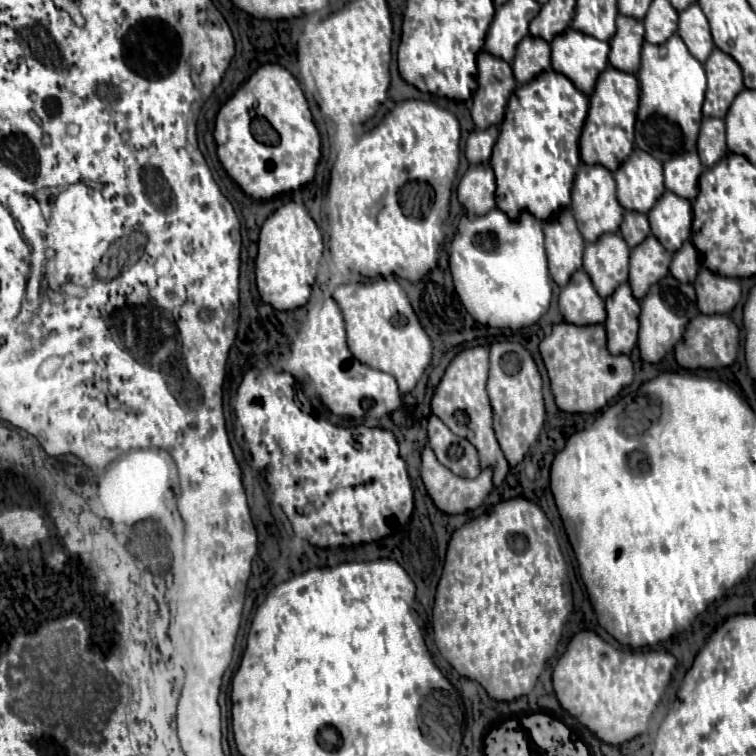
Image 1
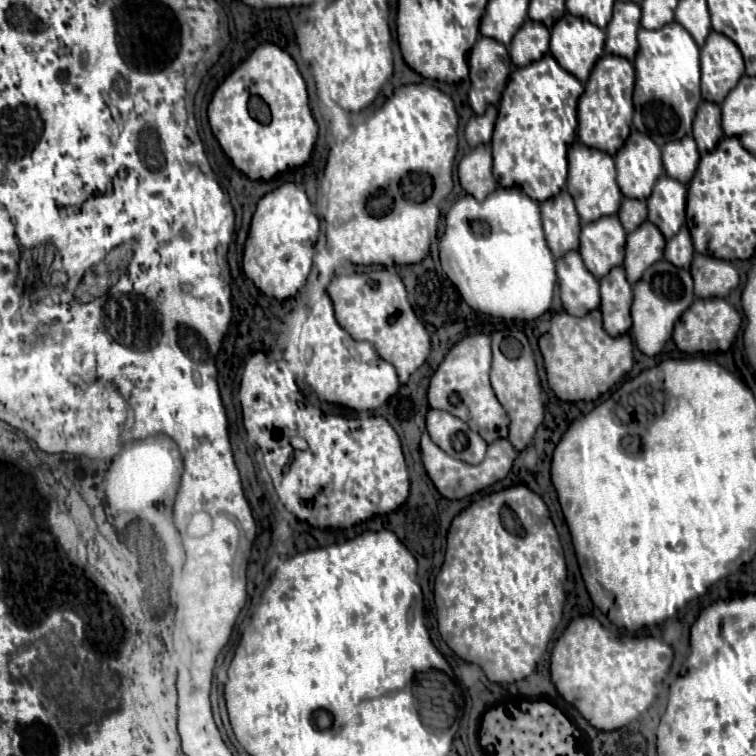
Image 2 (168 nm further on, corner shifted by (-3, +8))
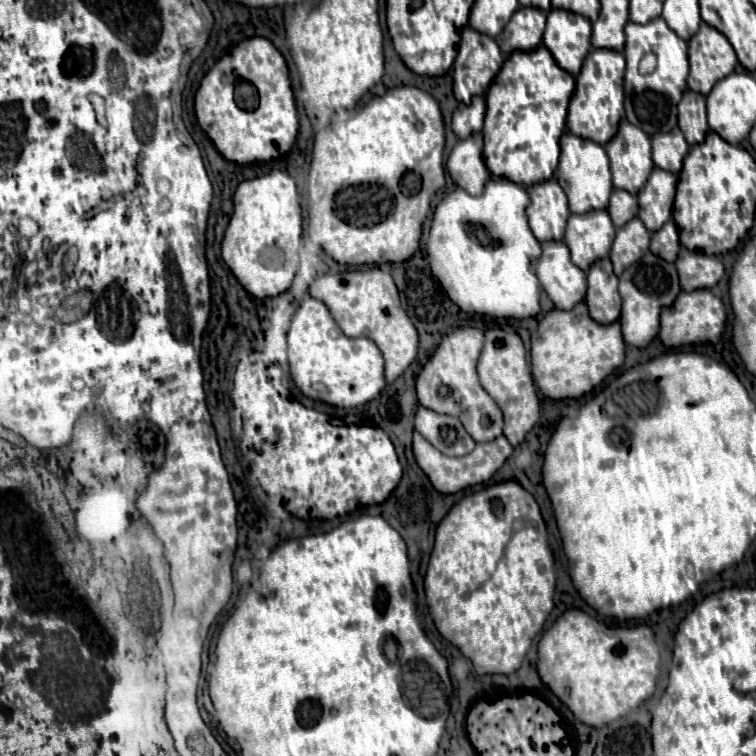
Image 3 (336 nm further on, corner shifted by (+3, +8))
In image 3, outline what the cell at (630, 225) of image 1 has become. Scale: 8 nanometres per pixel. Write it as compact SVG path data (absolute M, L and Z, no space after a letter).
M612 190L612 196L610 196L610 204L606 208L610 212L610 218L612 218L612 224L616 228L620 228L622 224L626 224L628 220L632 220L636 214L638 214L638 202L636 198L626 192L626 190Z

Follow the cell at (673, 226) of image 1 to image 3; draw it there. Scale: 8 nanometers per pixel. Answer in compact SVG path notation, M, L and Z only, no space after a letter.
M654 168L642 192L638 192L638 218L656 232L672 216L672 202L676 194L676 174Z

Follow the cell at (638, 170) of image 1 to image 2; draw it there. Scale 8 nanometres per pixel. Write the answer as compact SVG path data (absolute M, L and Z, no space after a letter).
M632 130L624 148L614 156L618 186L626 198L646 200L652 192L652 184L664 174L660 148L638 130Z

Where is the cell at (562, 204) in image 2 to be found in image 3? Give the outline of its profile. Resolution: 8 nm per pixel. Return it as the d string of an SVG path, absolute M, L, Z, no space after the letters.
M550 178L528 188L530 208L526 208L526 218L538 242L562 240L566 220L570 216L568 200L560 184Z

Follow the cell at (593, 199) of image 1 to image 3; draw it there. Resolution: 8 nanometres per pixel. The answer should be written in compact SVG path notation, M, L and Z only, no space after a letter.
M564 132L560 140L560 166L556 169L554 177L558 184L562 184L562 190L568 196L570 212L586 214L590 210L606 208L612 192L612 174L604 146L594 144L592 140L582 140L572 132Z

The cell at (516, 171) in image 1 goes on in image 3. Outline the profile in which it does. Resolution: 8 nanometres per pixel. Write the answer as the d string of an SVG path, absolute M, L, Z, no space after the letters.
M544 44L532 52L516 50L504 60L494 84L486 92L486 118L482 128L482 152L494 176L526 186L552 178L558 166L558 140L566 126L566 110L574 86L574 76L554 64L554 56L550 56Z

